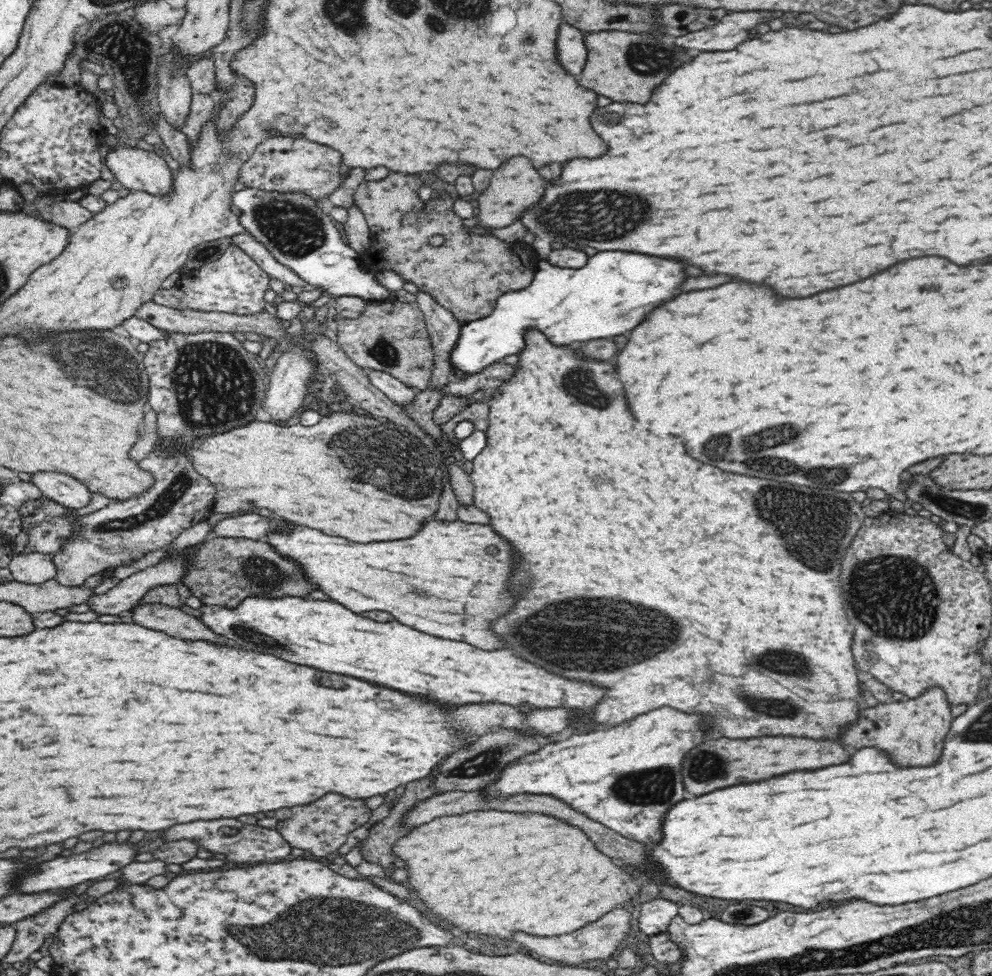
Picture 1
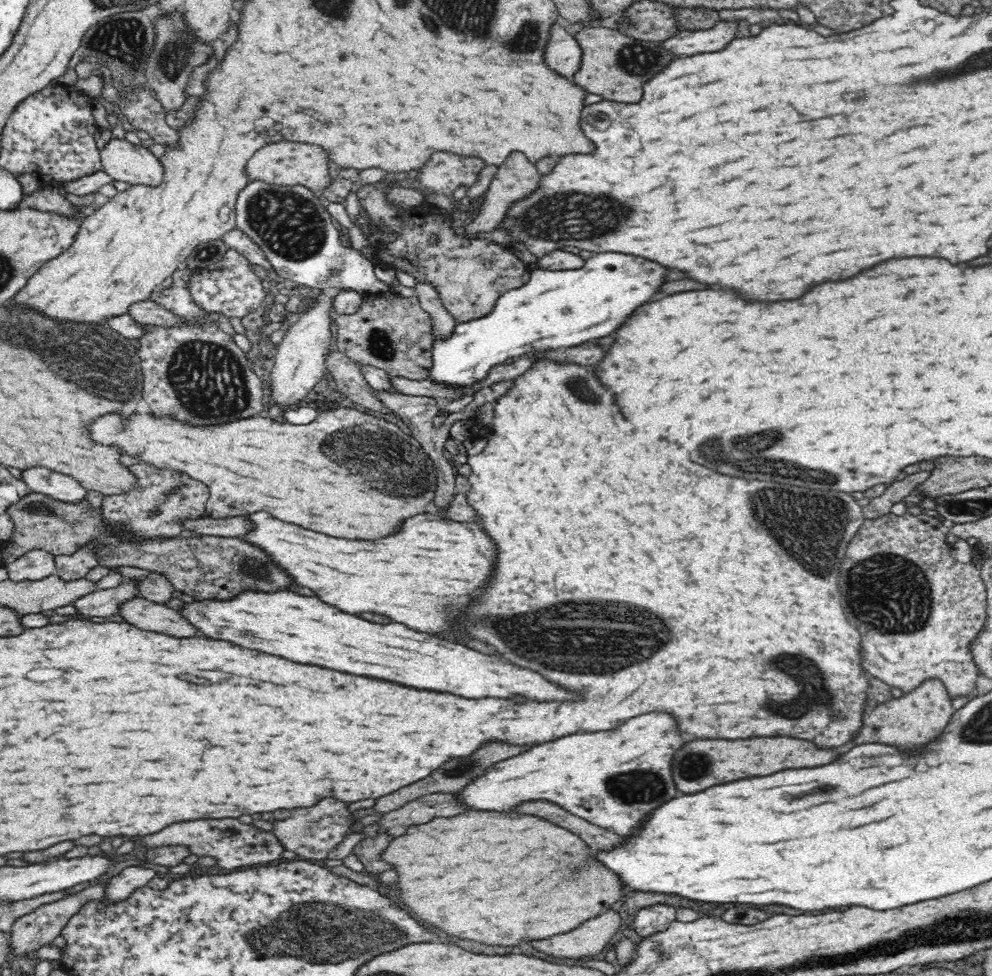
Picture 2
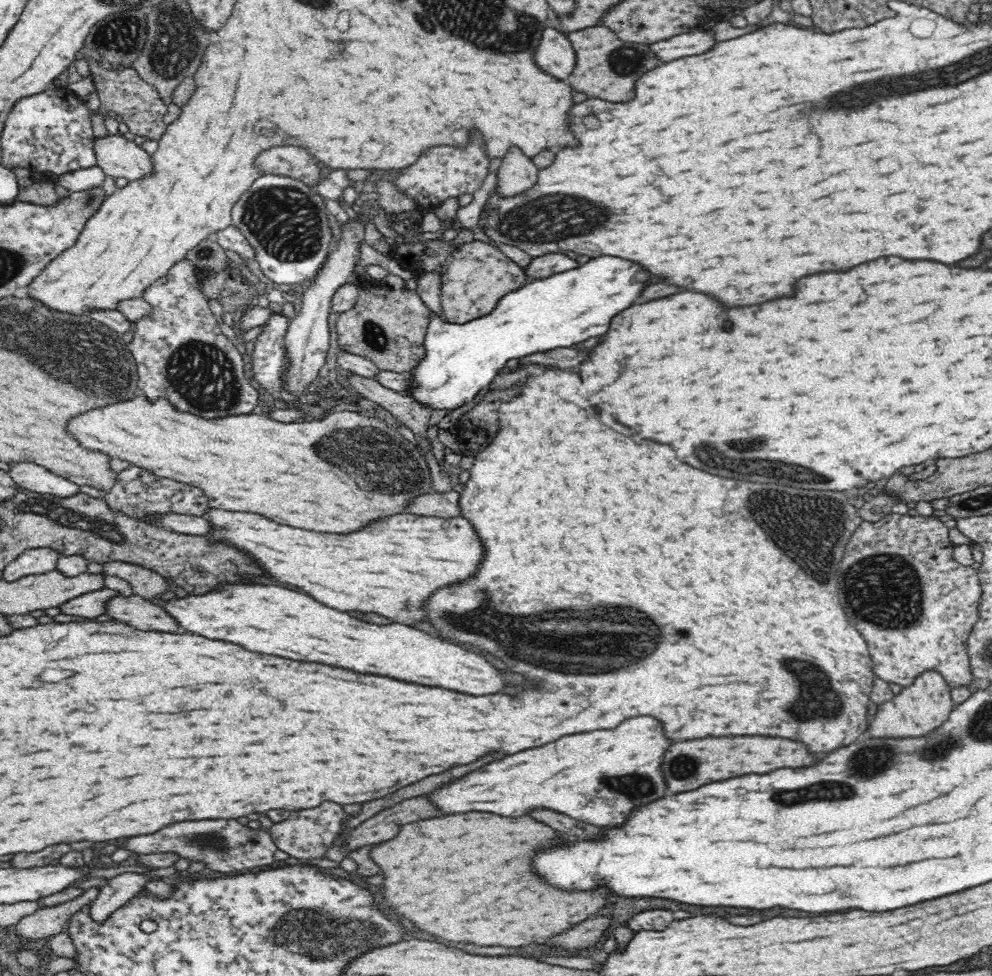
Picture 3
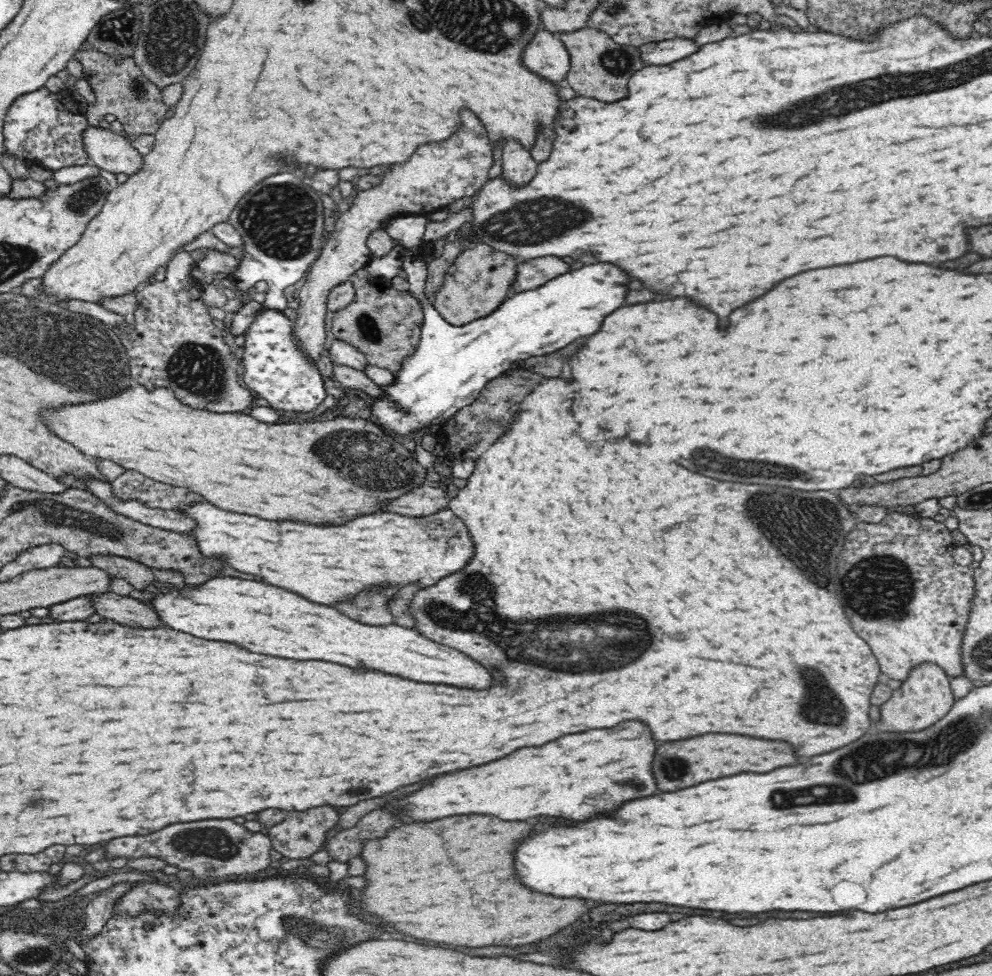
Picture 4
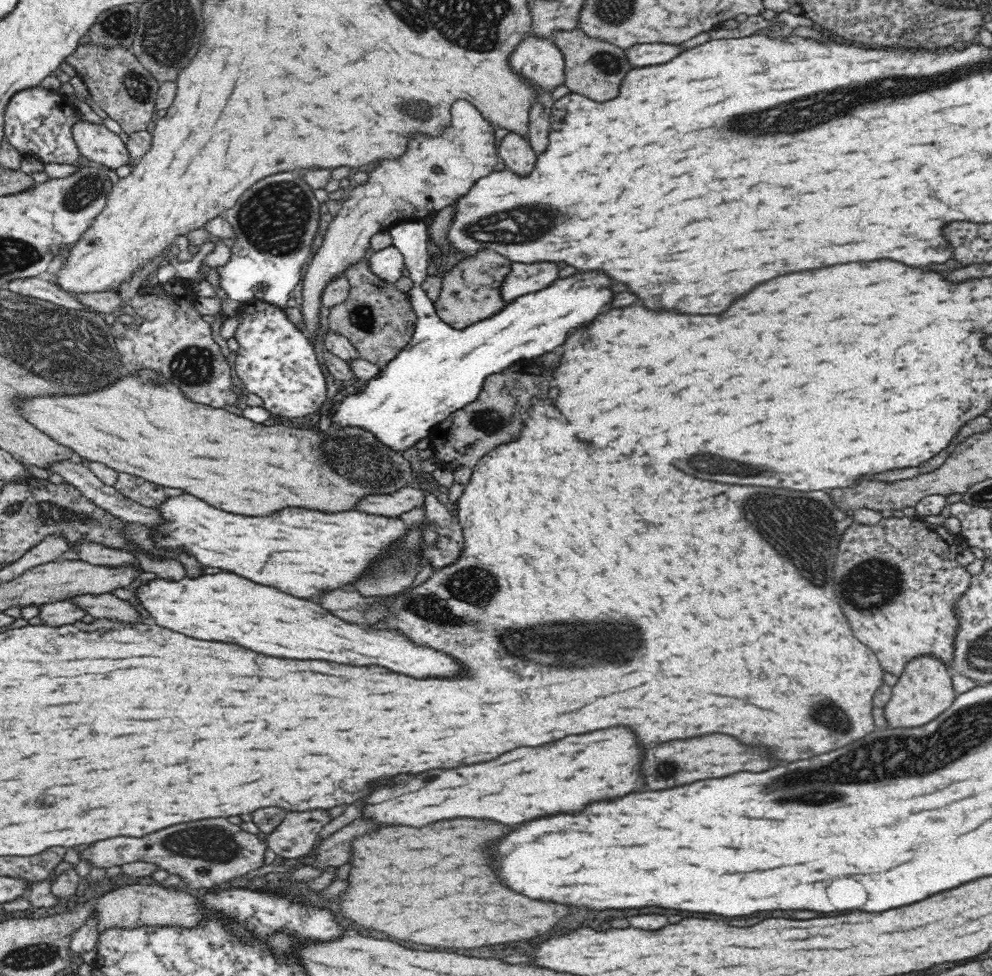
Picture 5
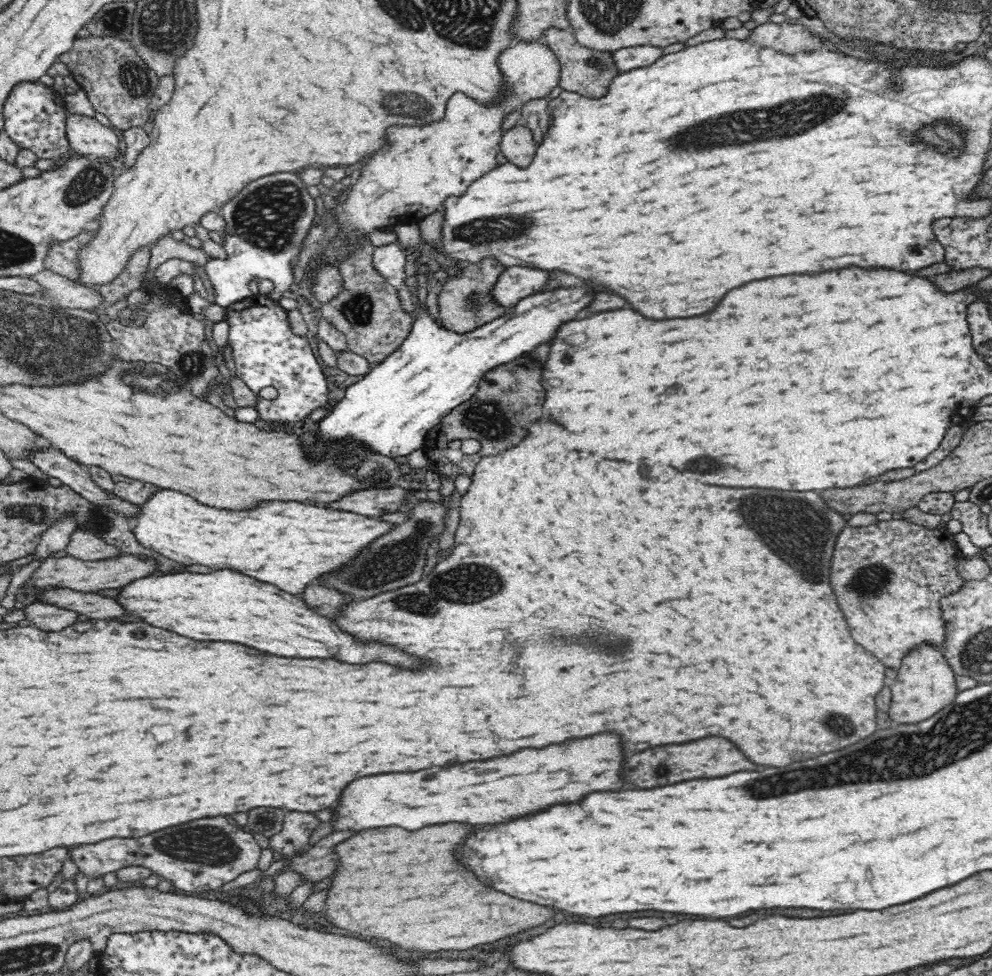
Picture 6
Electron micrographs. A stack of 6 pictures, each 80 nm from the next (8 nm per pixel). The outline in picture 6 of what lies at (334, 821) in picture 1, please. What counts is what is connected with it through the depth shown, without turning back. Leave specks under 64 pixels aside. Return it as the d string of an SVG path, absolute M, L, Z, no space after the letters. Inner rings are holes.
M288 812L283 820L282 830L269 838L269 846L286 859L311 847L308 838L321 822L304 812Z

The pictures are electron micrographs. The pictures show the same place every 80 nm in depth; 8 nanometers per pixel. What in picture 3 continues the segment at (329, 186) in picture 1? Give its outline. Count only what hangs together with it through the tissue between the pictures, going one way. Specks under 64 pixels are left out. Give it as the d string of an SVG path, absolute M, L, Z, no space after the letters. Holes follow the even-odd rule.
M280 146L266 150L255 163L265 174L281 174L297 178L313 188L320 180L319 162L310 158L306 150L300 150L296 146Z

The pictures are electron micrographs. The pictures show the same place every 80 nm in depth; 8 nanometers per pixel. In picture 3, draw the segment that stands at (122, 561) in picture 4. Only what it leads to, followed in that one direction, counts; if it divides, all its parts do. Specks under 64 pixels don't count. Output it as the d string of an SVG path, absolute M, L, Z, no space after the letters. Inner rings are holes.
M111 561L103 563L102 569L104 576L118 576L126 580L130 583L134 595L146 597L149 601L152 596L158 596L164 590L173 588L161 574L133 563Z

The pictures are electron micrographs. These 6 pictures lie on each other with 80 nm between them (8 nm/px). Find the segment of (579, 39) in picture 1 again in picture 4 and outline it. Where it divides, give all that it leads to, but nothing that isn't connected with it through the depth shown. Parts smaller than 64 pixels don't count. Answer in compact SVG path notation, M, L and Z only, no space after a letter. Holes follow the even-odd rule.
M543 29L534 34L530 44L526 46L526 52L522 52L522 64L530 72L556 84L567 78L568 51L556 34Z

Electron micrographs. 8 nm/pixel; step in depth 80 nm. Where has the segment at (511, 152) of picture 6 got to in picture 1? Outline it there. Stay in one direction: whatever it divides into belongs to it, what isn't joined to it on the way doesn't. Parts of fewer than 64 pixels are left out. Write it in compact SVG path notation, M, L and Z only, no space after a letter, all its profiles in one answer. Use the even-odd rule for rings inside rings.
M514 156L506 160L498 170L493 170L490 184L475 198L475 215L478 217L476 226L492 229L512 224L524 210L542 198L544 186L546 186L544 178L536 172L528 158Z

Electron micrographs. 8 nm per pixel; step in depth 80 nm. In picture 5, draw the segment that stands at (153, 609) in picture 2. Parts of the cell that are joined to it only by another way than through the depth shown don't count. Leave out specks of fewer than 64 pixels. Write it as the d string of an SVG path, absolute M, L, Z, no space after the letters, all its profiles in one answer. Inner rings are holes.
M112 593L102 594L78 594L66 598L70 603L76 604L78 609L84 610L86 614L108 620L120 620L120 622L138 622L140 614L129 601L120 600Z

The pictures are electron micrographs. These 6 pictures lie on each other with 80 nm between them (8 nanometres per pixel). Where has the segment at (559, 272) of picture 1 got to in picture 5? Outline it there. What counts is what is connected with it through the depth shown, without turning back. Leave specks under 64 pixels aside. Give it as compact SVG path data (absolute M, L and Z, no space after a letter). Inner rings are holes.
M422 221L398 223L389 228L393 245L403 254L405 268L410 270L409 276L414 281L412 289L407 292L409 301L412 303L412 310L416 313L414 334L411 334L408 344L390 362L386 362L386 366L378 370L374 378L366 380L364 386L345 396L332 412L330 419L332 426L339 430L344 430L344 428L366 430L387 450L394 450L400 454L416 447L416 444L423 439L431 438L433 430L440 427L450 414L474 402L482 390L484 381L492 374L512 366L518 360L534 359L552 352L556 346L564 342L570 330L592 322L602 312L604 304L608 304L614 296L610 288L612 286L610 278L598 272L586 272L572 278L556 280L552 286L516 298L493 317L474 323L464 330L456 330L436 315L434 303L428 299L420 287L427 276L426 269L429 264L430 246L426 228L426 224Z

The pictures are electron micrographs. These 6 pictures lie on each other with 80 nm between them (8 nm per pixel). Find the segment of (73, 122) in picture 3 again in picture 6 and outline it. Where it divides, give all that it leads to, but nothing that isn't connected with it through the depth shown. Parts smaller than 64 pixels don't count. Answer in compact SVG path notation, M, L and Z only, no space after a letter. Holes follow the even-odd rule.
M20 82L14 86L3 106L3 130L19 148L32 151L38 158L58 160L70 156L70 143L66 139L67 110L52 88L37 82Z

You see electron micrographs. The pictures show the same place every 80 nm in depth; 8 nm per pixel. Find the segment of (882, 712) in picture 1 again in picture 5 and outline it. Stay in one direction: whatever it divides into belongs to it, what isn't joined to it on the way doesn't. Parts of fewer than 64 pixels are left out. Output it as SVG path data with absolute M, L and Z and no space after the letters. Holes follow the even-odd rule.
M922 654L906 662L898 681L891 688L891 699L884 706L885 717L892 728L914 728L934 720L958 696L952 686L952 671L933 654Z

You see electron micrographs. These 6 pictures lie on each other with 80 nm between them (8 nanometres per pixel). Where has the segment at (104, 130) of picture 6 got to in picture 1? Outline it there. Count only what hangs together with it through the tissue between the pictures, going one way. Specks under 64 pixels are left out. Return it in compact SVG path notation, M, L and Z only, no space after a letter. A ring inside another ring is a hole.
M116 144L104 157L104 164L113 174L115 180L129 190L145 190L150 194L168 194L172 182L172 170L160 157L158 151L148 151L130 144Z

